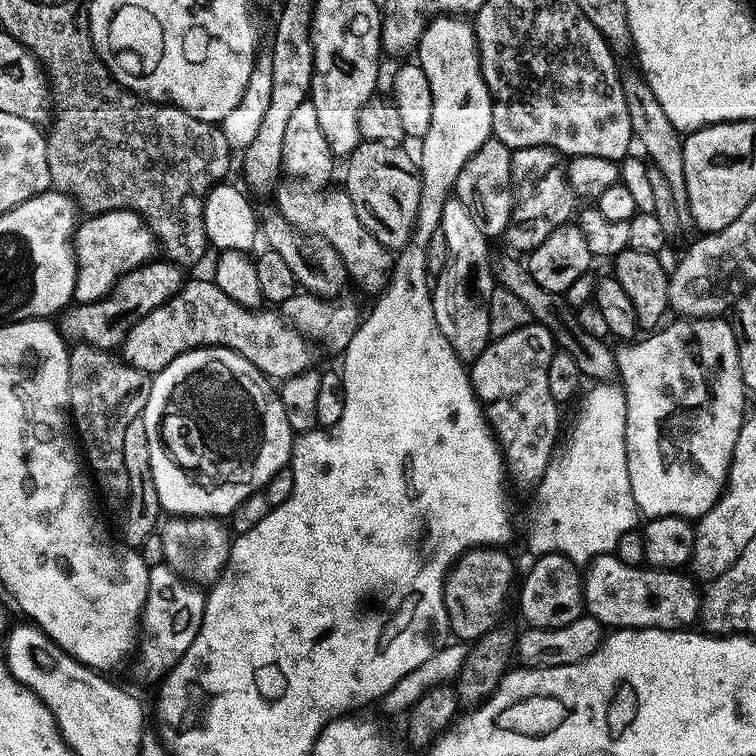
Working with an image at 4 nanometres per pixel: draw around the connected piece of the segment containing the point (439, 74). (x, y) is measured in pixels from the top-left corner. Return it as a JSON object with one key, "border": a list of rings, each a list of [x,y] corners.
{"border":[[[439,15],[427,23],[419,44],[415,47],[415,59],[420,69],[426,74],[426,82],[430,82],[430,130],[419,141],[418,171],[420,173],[420,197],[418,198],[418,214],[416,215],[415,243],[427,244],[430,236],[440,227],[442,210],[453,195],[456,179],[469,158],[492,136],[492,96],[488,93],[486,82],[482,78],[480,56],[476,53],[476,34],[473,25],[467,19],[455,15]]]}

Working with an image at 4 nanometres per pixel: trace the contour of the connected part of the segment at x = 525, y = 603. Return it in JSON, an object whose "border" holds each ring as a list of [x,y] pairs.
{"border":[[[560,553],[537,556],[531,561],[532,569],[524,576],[524,585],[520,588],[520,612],[524,615],[524,624],[533,628],[557,628],[570,626],[579,616],[585,615],[584,578],[581,569],[568,557]]]}

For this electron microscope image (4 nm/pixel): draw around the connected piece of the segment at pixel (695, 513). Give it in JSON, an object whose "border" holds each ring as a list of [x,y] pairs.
{"border":[[[676,318],[673,324],[667,324],[665,323],[663,327],[651,334],[645,335],[648,336],[645,340],[637,339],[635,342],[628,342],[620,346],[624,348],[617,347],[615,349],[617,369],[622,370],[622,372],[624,370],[625,374],[628,375],[628,382],[626,381],[628,426],[634,432],[636,428],[636,442],[634,438],[635,496],[639,511],[645,517],[683,516],[685,518],[699,518],[708,513],[720,501],[720,494],[726,487],[728,468],[732,465],[734,446],[738,442],[738,434],[742,430],[746,419],[746,407],[744,408],[746,389],[742,382],[742,370],[738,366],[736,334],[733,325],[729,321],[728,325],[724,318]]]}

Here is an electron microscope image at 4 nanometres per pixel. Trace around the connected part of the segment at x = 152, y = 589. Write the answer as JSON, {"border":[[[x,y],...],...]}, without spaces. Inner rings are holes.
{"border":[[[167,564],[149,567],[148,593],[138,625],[138,650],[140,646],[140,668],[148,672],[153,682],[163,680],[168,669],[179,662],[186,650],[190,650],[190,642],[194,642],[202,626],[205,599],[205,593],[199,587],[183,579]]]}

